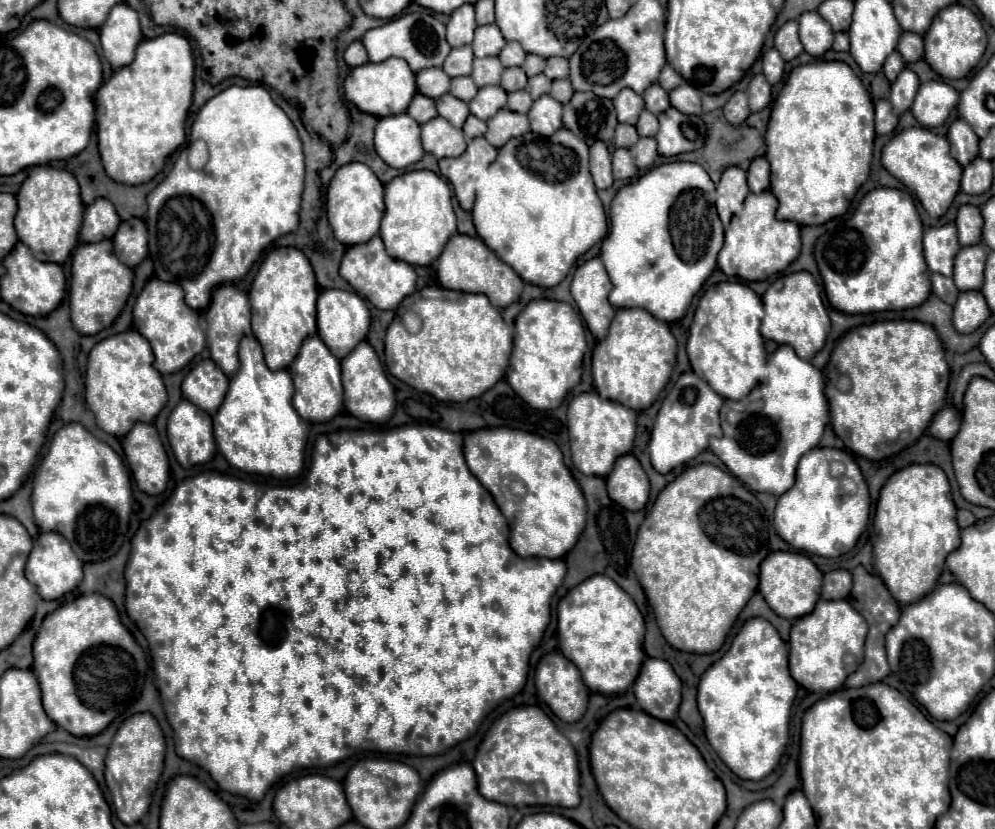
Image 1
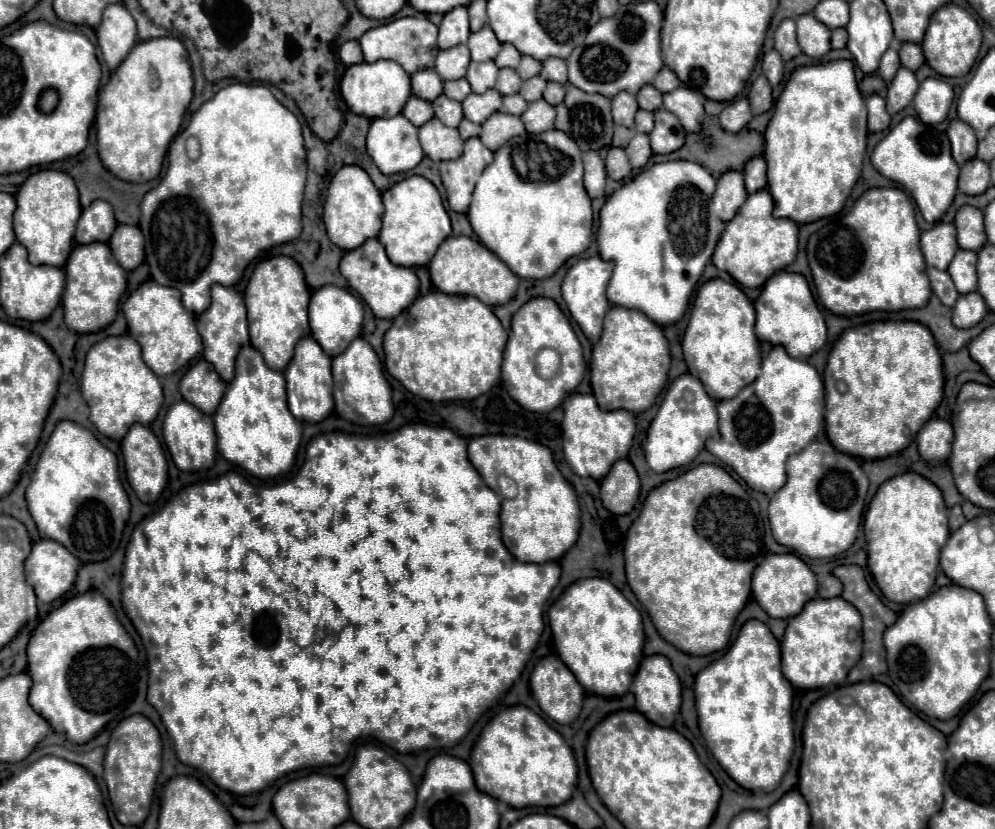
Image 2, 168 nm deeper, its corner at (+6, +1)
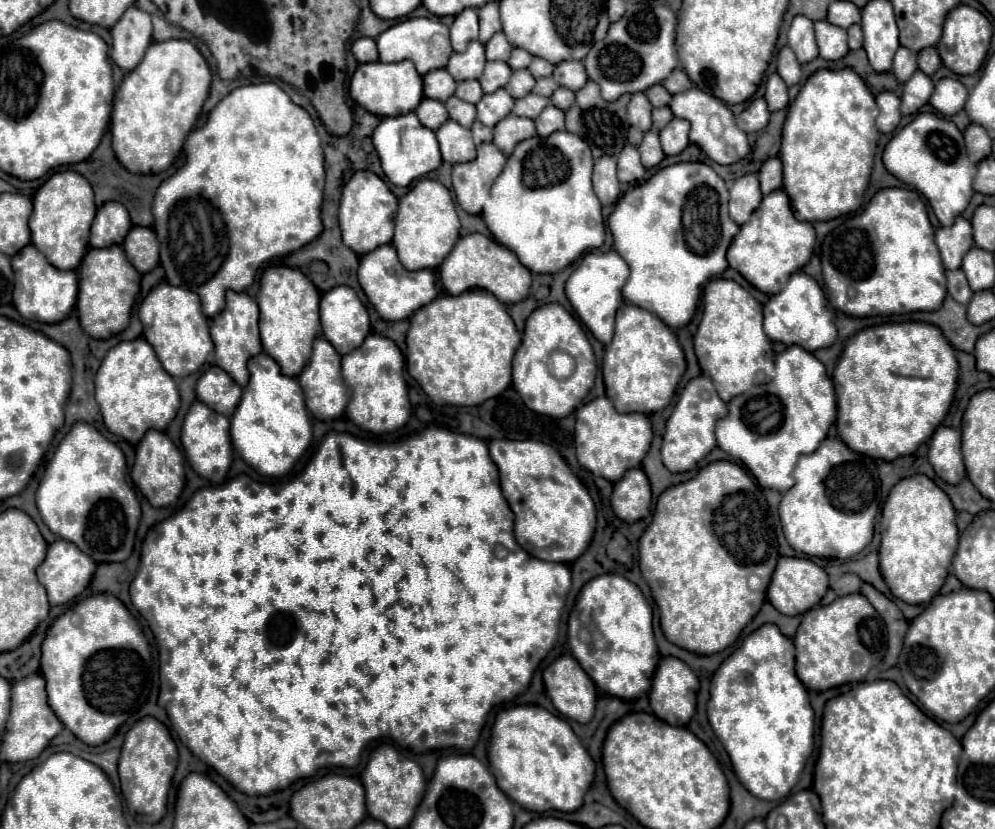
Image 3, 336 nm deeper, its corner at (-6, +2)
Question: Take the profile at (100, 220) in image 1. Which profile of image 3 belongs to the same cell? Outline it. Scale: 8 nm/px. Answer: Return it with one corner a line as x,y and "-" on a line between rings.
106,202
98,208
98,214
94,218
92,230
90,230
90,246
112,246
122,244
128,230
132,228
130,216
126,208
120,202

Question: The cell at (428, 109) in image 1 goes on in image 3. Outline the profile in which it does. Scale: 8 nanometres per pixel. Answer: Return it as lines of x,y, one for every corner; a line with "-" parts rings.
424,98
414,112
420,118
420,122
424,122
424,126
428,126
430,130
438,130
448,120
446,106
432,98

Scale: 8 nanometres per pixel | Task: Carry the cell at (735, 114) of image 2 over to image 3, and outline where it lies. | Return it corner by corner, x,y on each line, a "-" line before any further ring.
756,98
750,102
750,106
736,118
736,124
744,132
758,132
768,124
770,110
764,102
764,98

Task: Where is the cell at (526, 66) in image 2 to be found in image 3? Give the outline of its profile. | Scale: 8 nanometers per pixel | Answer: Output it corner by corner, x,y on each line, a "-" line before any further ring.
532,58
532,66
528,66
528,70
532,72
534,78
542,78
542,76
552,76
554,64
550,64
544,58

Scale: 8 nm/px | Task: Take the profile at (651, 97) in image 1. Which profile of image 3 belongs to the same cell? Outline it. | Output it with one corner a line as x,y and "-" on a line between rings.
656,84
656,86
652,86
652,88
648,88
646,90
646,96
648,96
648,100
650,100
650,104
652,106
668,106
668,102
672,100
672,94
668,94
668,90
662,86
662,84

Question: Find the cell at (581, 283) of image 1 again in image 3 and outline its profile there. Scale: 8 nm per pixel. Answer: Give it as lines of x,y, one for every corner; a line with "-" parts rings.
602,252
602,254
586,254
580,262
580,266
572,272
572,276
566,282
566,296
570,304
574,306
580,320
588,326
588,330
594,334
596,340
602,344
608,344
614,334
614,316
616,310
622,304
622,286
628,278
628,264
614,252

